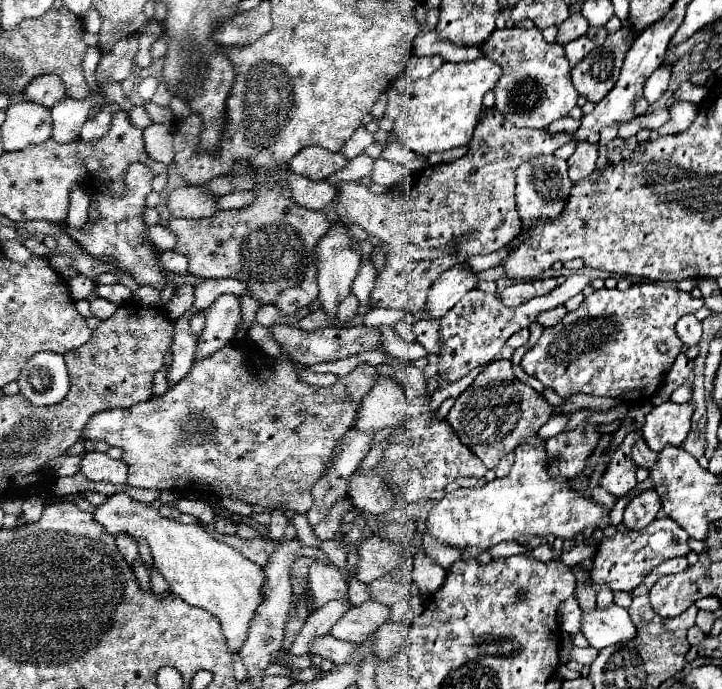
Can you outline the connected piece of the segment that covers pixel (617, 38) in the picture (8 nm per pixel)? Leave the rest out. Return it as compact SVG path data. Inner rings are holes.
M622 27L608 35L600 49L594 49L582 63L572 69L572 83L578 95L594 105L600 103L616 85L624 57L634 41L632 27Z

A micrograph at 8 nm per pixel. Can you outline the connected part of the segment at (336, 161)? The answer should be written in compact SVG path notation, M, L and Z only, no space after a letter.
M306 147L292 157L290 169L312 181L322 181L328 175L344 169L346 163L346 157L340 153L330 153L322 147Z

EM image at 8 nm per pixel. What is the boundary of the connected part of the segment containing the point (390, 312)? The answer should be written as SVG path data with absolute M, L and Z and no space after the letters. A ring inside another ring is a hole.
M372 307L366 315L364 315L364 325L368 327L380 327L380 325L396 325L400 319L404 319L406 313L398 311L398 309L380 309L380 307Z

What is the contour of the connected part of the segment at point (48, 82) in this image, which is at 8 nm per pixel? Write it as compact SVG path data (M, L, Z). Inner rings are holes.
M54 75L36 77L36 79L26 87L24 93L26 93L28 101L40 103L40 105L44 105L44 107L52 107L52 105L56 105L58 101L62 101L62 99L68 97L64 83L62 83L58 77L54 77Z

